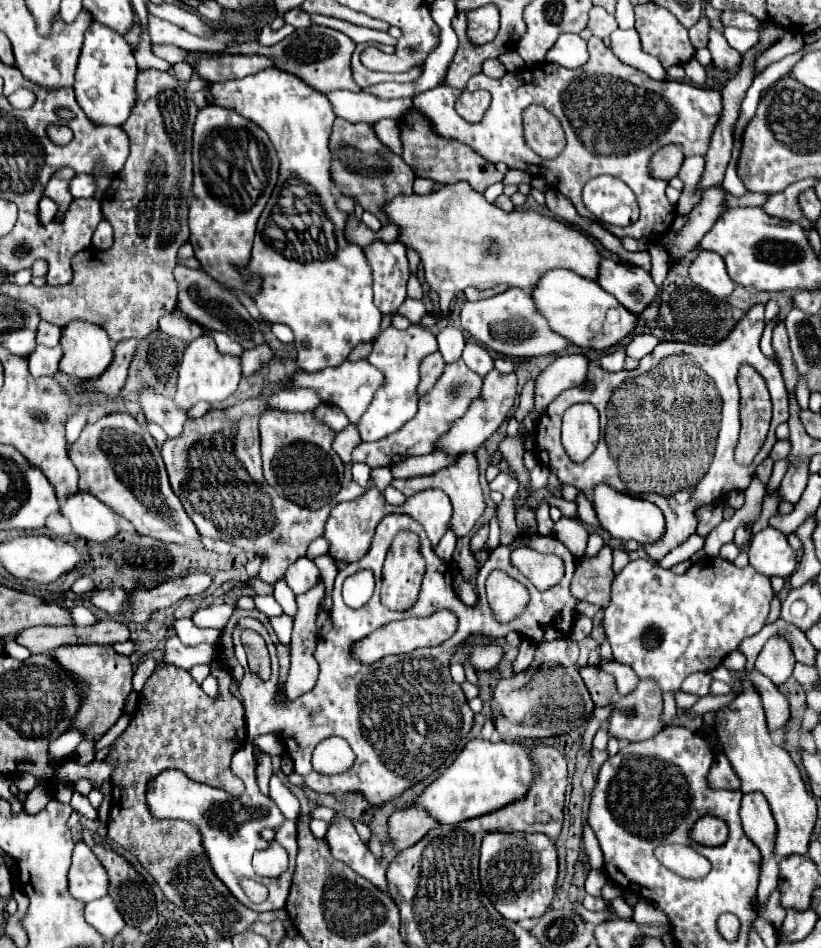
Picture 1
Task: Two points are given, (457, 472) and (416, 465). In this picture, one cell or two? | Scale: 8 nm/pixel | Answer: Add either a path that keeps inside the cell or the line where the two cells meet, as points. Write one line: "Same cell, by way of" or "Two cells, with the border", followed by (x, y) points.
Two cells, with the border (394, 479), (407, 479), (433, 474), (433, 472), (453, 464), (456, 457)

